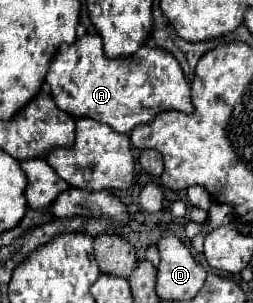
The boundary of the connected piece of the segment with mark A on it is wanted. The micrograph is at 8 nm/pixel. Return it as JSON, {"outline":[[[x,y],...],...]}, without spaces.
{"outline":[[[83,35],[73,45],[59,45],[57,53],[51,57],[51,65],[45,77],[49,91],[57,103],[57,107],[73,117],[91,117],[95,121],[101,121],[109,125],[117,133],[129,133],[135,125],[149,123],[157,113],[179,109],[179,111],[193,111],[191,99],[189,99],[189,81],[183,75],[183,69],[179,61],[161,47],[149,47],[141,45],[137,53],[129,57],[115,57],[109,59],[103,53],[103,41],[99,35]]]}

